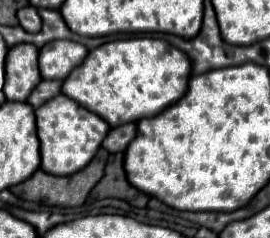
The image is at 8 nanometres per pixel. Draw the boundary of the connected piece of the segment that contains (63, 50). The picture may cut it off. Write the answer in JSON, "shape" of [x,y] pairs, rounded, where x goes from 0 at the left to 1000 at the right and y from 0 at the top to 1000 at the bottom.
{"shape":[[[222,164],[170,181],[148,206],[141,239],[141,290],[163,332],[237,332],[281,273],[311,256],[326,231],[326,206],[304,181]]]}

